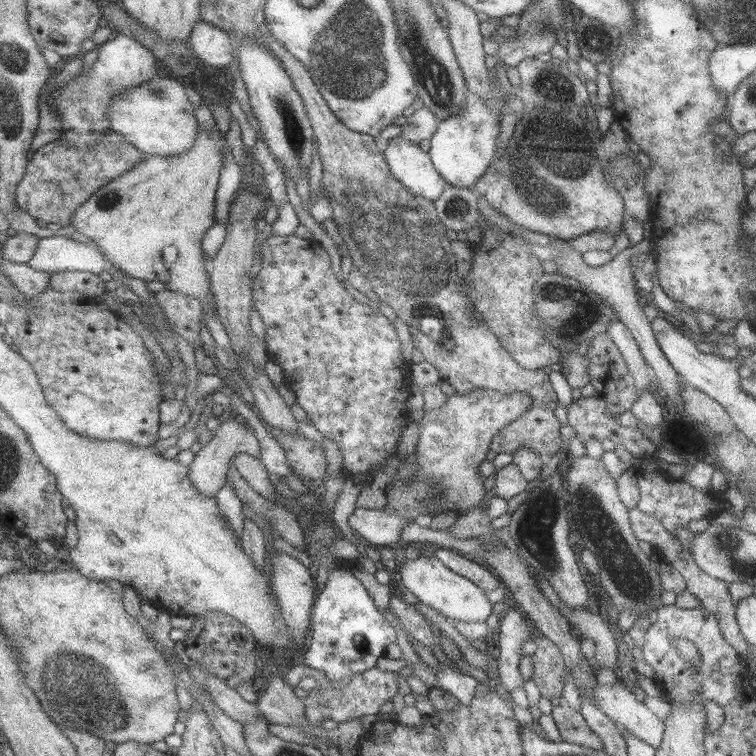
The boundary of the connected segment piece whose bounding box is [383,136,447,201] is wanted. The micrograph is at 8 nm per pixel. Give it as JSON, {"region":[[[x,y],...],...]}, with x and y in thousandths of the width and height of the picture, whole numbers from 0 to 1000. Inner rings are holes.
{"region":[[[533,181],[512,184],[512,192],[507,201],[517,230],[545,255],[574,266],[591,247],[585,231],[575,225],[574,216],[569,213],[566,201],[561,201],[552,190]]]}

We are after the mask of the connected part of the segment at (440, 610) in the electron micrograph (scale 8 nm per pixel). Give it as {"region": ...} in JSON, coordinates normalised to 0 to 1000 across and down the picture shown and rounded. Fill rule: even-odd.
{"region":[[[556,733],[549,741],[536,741],[536,743],[525,747],[525,757],[533,775],[533,782],[538,790],[563,799],[578,812],[583,812],[591,817],[593,821],[640,823],[642,817],[651,810],[651,796],[644,794],[642,784],[627,770],[612,765],[612,762],[607,762],[607,759],[599,758],[574,735],[566,738]]]}

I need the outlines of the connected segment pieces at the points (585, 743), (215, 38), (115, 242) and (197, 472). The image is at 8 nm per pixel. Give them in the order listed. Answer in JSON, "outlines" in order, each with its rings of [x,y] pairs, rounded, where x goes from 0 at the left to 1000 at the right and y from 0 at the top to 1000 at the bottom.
{"outlines":[[[[743,930],[728,942],[745,981],[765,984],[782,992],[799,992],[795,980],[774,958],[769,943]]],[[[266,26],[247,57],[263,79],[279,89],[302,89],[308,79],[308,54],[303,44],[282,32]]],[[[287,168],[280,175],[272,175],[265,169],[262,187],[251,201],[237,206],[202,206],[185,214],[168,230],[161,230],[149,241],[131,250],[115,267],[111,267],[97,283],[95,302],[118,313],[139,341],[156,353],[163,361],[175,368],[189,372],[206,370],[217,376],[229,370],[226,351],[216,341],[216,331],[221,325],[231,325],[239,331],[242,341],[242,357],[239,368],[245,368],[245,378],[253,376],[250,392],[262,394],[272,407],[282,407],[290,419],[283,389],[279,378],[279,340],[269,331],[269,313],[279,299],[286,298],[284,283],[288,266],[287,253],[291,242],[291,230],[298,217],[294,185]]],[[[300,545],[283,579],[270,582],[267,594],[259,601],[257,611],[251,615],[253,639],[258,640],[258,647],[271,657],[286,657],[290,648],[300,640],[303,620],[311,614],[311,603],[316,598],[324,598],[324,601],[332,601],[344,607],[348,595],[345,595],[343,579],[337,577],[337,569],[308,546]]]]}

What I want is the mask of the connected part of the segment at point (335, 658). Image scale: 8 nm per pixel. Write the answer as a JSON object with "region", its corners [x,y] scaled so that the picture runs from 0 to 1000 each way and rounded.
{"region":[[[423,690],[413,701],[413,720],[409,722],[417,743],[435,754],[435,766],[419,787],[413,812],[415,837],[410,856],[405,861],[405,878],[430,892],[437,899],[462,899],[500,881],[508,868],[509,857],[525,851],[520,828],[507,816],[507,808],[499,802],[484,775],[466,759],[468,742],[434,735],[431,718],[451,712],[446,697]]]}

